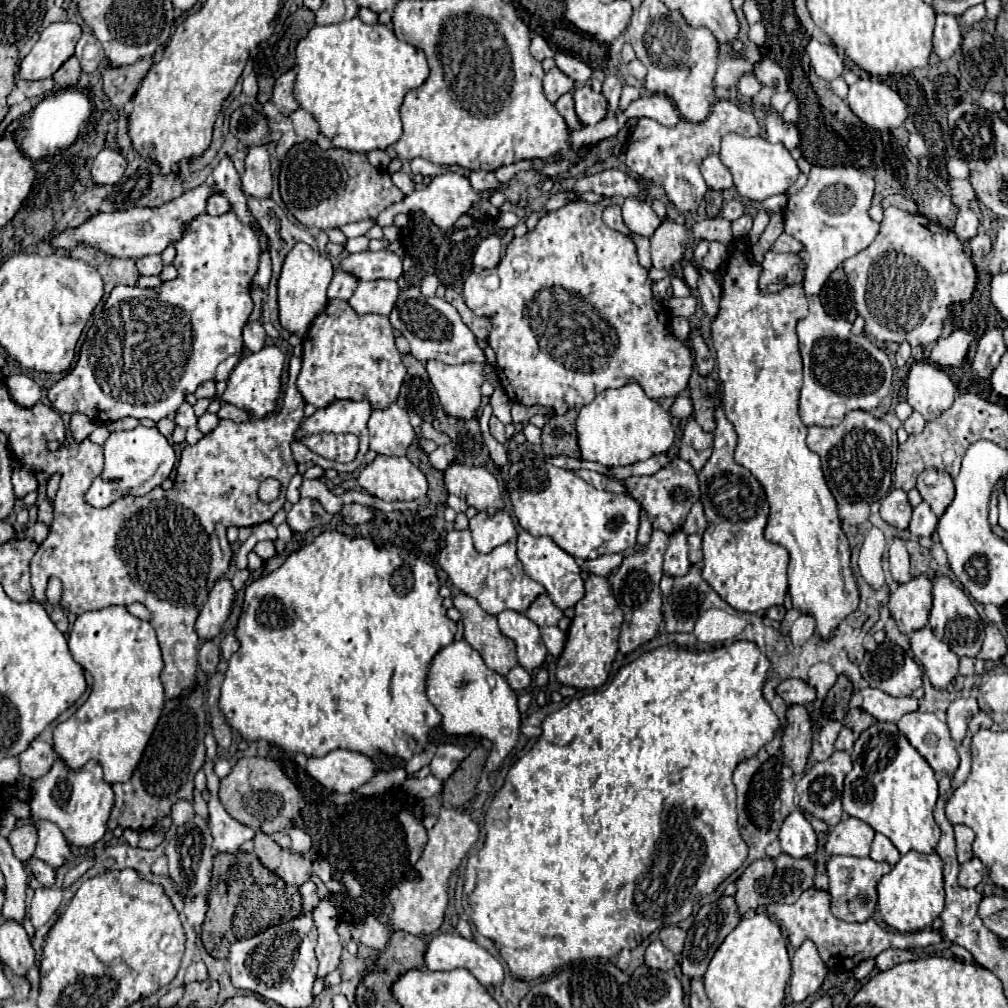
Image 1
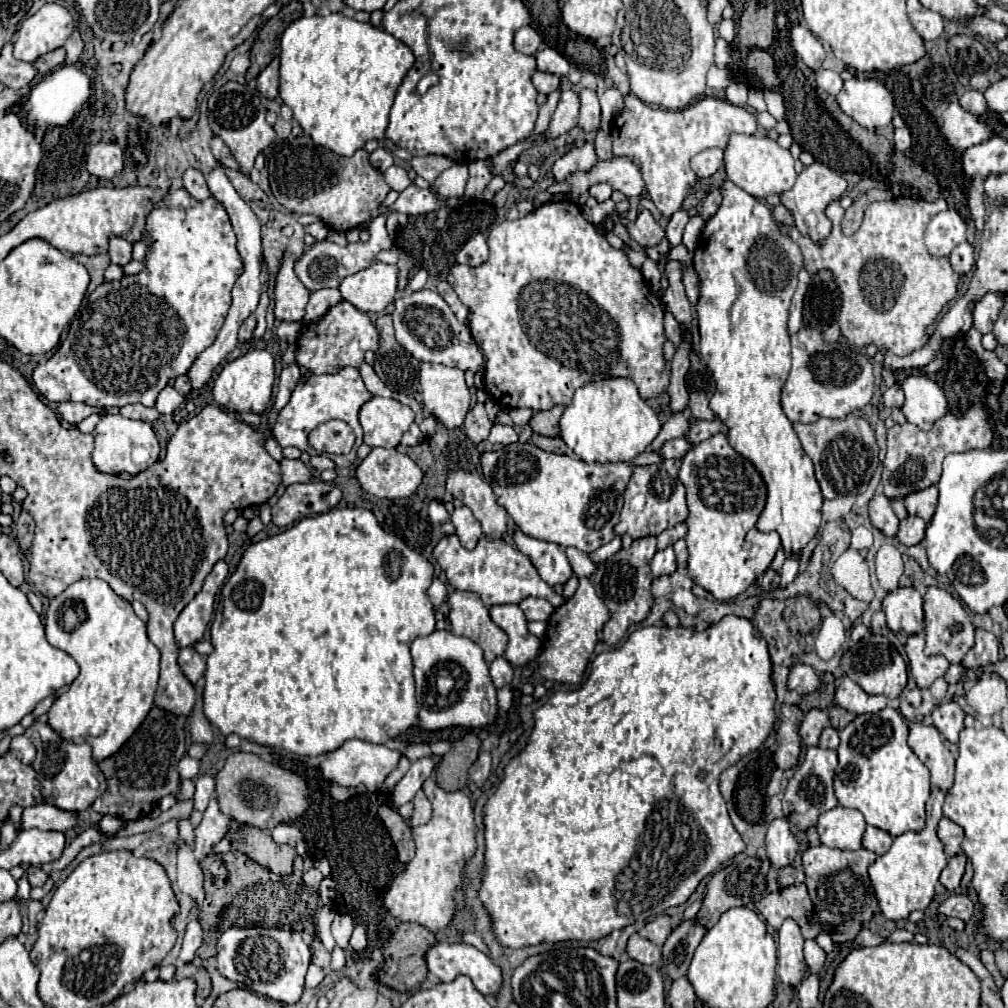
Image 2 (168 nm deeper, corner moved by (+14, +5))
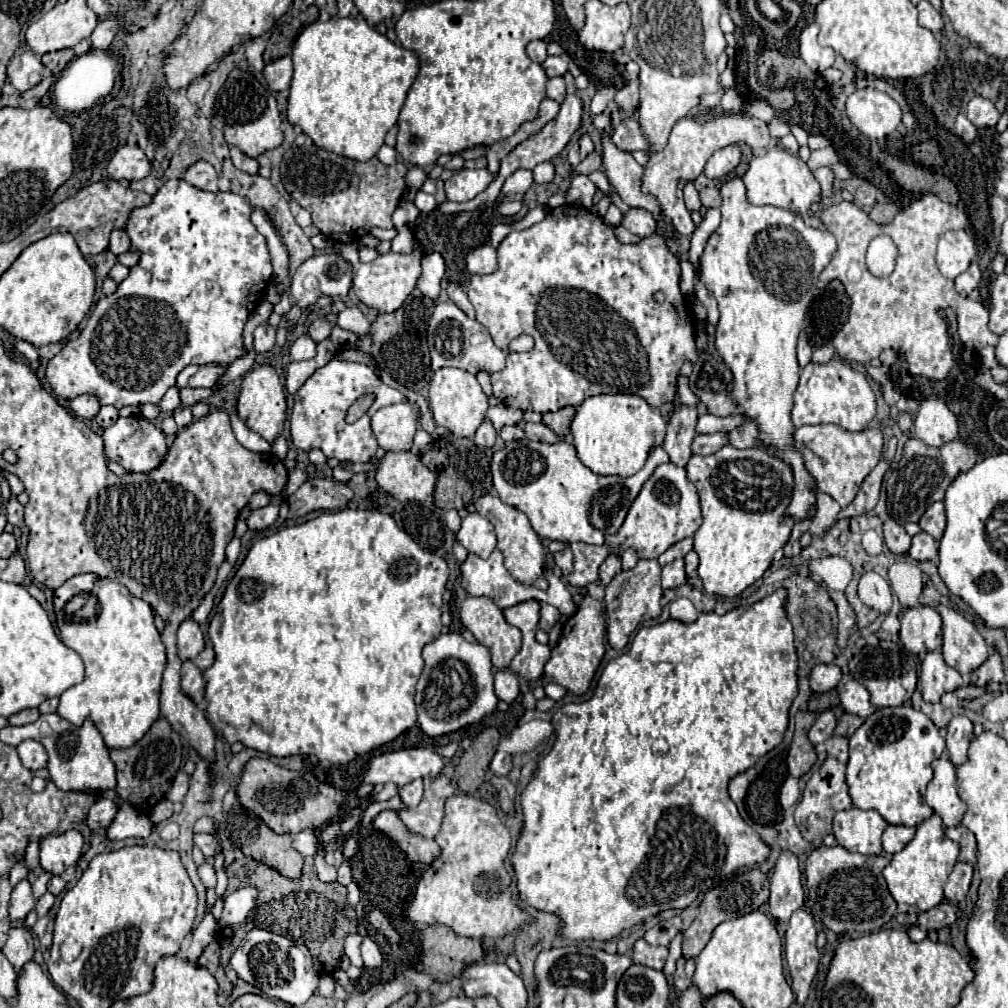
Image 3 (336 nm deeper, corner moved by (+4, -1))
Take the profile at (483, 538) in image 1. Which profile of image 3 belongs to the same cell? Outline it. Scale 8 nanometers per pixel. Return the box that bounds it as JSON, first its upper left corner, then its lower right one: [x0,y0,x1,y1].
[456,512,496,558]

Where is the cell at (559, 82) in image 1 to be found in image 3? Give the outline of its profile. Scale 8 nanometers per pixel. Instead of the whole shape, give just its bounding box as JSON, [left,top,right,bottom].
[546,76,566,104]

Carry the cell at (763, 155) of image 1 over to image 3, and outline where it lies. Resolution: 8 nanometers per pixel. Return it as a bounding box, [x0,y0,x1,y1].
[744,146,820,214]

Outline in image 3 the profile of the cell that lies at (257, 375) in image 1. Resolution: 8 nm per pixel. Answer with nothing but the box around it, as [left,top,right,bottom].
[238,366,286,444]

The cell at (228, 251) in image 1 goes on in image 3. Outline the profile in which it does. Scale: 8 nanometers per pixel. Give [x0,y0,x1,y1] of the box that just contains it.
[46,178,272,408]

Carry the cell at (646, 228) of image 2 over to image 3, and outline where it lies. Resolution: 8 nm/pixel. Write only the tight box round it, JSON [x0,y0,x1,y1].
[622,208,656,238]

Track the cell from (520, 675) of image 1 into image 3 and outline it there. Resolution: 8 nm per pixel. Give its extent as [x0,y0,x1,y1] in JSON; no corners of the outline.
[494,670,520,702]

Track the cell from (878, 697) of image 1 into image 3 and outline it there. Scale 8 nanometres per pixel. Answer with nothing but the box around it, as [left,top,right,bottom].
[838,680,876,716]

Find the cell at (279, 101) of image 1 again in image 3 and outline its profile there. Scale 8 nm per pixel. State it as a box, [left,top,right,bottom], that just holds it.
[264,56,292,90]

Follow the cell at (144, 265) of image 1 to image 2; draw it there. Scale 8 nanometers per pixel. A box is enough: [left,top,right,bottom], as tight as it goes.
[110,238,132,266]

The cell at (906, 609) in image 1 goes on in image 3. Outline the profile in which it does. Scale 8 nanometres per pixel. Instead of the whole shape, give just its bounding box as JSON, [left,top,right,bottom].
[900,606,942,654]

